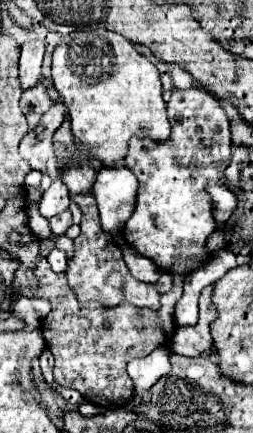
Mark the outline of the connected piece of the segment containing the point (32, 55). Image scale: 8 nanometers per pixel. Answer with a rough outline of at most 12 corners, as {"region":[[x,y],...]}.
{"region":[[29,39],[21,47],[19,79],[29,89],[41,77],[45,43]]}

